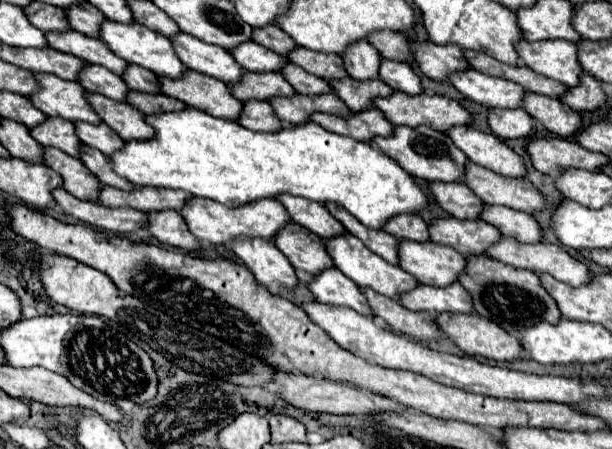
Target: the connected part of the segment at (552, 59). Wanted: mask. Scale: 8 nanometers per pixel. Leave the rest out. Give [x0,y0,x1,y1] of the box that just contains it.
[515,40,583,86]

